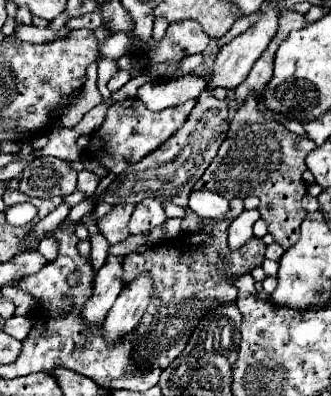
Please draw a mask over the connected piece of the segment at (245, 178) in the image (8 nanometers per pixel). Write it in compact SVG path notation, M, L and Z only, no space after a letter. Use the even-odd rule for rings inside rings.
M249 98L249 102L233 114L225 142L193 190L211 190L227 200L257 196L259 212L267 222L269 234L287 250L297 242L301 222L307 214L301 208L301 198L307 194L307 184L301 174L307 168L305 158L315 148L315 142L289 132L283 124L267 116L269 114L259 112L257 102Z

